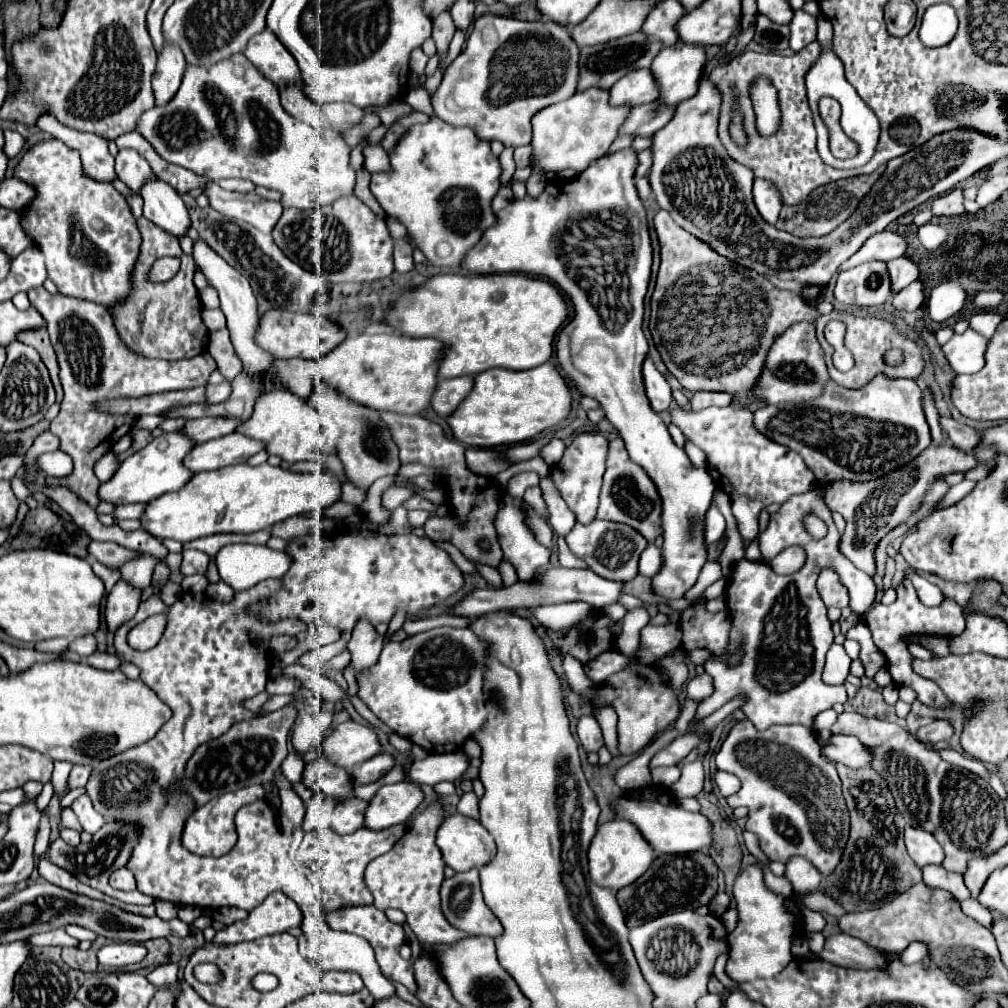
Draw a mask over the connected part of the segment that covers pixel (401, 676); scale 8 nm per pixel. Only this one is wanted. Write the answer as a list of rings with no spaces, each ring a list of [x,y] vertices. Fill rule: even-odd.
[[[455,627],[429,629],[429,631],[423,631],[423,633],[411,635],[411,637],[407,637],[407,639],[401,641],[401,643],[389,641],[389,643],[383,647],[383,651],[381,651],[379,661],[377,661],[371,669],[359,671],[359,675],[355,677],[357,687],[359,687],[357,697],[359,697],[381,721],[385,721],[389,727],[393,727],[397,735],[409,739],[411,743],[421,745],[427,753],[455,753],[455,751],[461,749],[463,743],[485,723],[485,717],[487,717],[487,709],[485,709],[485,703],[483,703],[483,667],[481,667],[481,663],[483,663],[483,651],[485,651],[485,645],[483,645],[483,641],[479,641],[479,639],[475,637],[473,631],[469,631],[469,629],[455,629]]]

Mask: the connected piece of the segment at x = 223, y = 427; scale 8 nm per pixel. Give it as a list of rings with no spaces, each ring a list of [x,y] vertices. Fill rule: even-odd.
[[[203,417],[203,419],[187,421],[185,433],[197,443],[205,443],[209,439],[217,439],[217,437],[233,433],[239,425],[241,421],[235,421],[229,417]]]

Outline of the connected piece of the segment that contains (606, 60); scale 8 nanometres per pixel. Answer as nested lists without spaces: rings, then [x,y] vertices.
[[[633,33],[627,37],[619,37],[613,39],[609,43],[603,45],[589,45],[581,49],[581,59],[579,59],[579,67],[581,67],[581,79],[579,79],[579,91],[587,89],[587,87],[601,87],[601,89],[609,89],[615,81],[619,81],[623,75],[627,75],[633,69],[641,69],[641,67],[649,67],[651,61],[657,57],[657,53],[661,51],[663,45],[659,45],[659,41],[655,41],[653,37],[647,37],[645,33]]]

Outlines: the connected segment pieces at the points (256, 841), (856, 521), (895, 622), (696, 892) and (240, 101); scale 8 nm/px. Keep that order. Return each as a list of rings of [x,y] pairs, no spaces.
[[[267,579],[253,589],[235,593],[231,605],[211,601],[203,593],[185,593],[183,599],[169,609],[169,623],[159,645],[143,653],[127,645],[127,633],[149,615],[167,611],[167,605],[161,601],[159,593],[141,603],[137,615],[115,631],[115,649],[119,657],[141,669],[141,679],[173,709],[173,717],[151,741],[95,765],[87,783],[87,795],[103,817],[131,821],[141,827],[139,845],[133,849],[127,867],[135,873],[137,889],[143,895],[155,901],[165,899],[175,905],[197,905],[205,909],[239,907],[251,911],[273,891],[283,891],[303,911],[307,959],[319,963],[323,969],[357,971],[369,993],[379,1001],[383,997],[393,997],[395,987],[379,971],[373,949],[363,937],[337,933],[327,925],[311,881],[305,879],[303,873],[297,873],[287,857],[293,837],[287,831],[279,831],[275,825],[275,811],[267,801],[257,801],[239,809],[235,815],[239,841],[222,857],[195,857],[181,845],[183,825],[193,809],[189,795],[179,793],[185,763],[201,743],[223,735],[237,721],[255,717],[241,701],[265,691],[269,659],[263,655],[261,645],[273,635],[297,635],[305,629],[297,619],[271,623],[249,611],[251,605],[269,601],[279,589],[279,579]]]
[[[945,441],[941,447],[929,447],[925,449],[917,459],[913,459],[909,465],[867,483],[851,483],[851,481],[833,481],[825,487],[825,503],[831,511],[839,511],[845,517],[847,529],[843,539],[843,553],[851,563],[869,575],[875,573],[875,561],[873,561],[873,549],[897,523],[907,519],[915,511],[915,497],[923,497],[931,485],[935,483],[935,477],[939,473],[949,473],[951,468],[970,470],[979,465],[975,455],[965,453],[951,445],[951,441]]]
[[[904,579],[897,587],[897,601],[891,603],[891,605],[877,605],[871,613],[869,613],[869,619],[867,619],[867,625],[873,633],[873,641],[875,645],[885,653],[887,657],[887,669],[893,677],[893,683],[897,685],[905,685],[905,687],[911,687],[915,693],[917,693],[917,699],[927,705],[927,707],[935,707],[935,709],[947,709],[947,707],[953,707],[951,699],[947,699],[947,695],[933,683],[933,681],[927,681],[923,677],[917,677],[913,673],[913,667],[911,667],[911,653],[907,649],[907,641],[903,641],[905,635],[909,633],[927,633],[927,635],[945,635],[945,637],[953,637],[953,635],[959,635],[963,633],[965,629],[965,617],[963,617],[963,611],[961,607],[951,601],[951,599],[945,599],[939,607],[925,607],[921,601],[919,601],[916,595],[915,588],[908,579]]]
[[[707,853],[657,855],[653,865],[635,883],[617,891],[617,901],[625,913],[627,927],[639,927],[645,921],[651,921],[665,913],[709,905],[709,901],[717,893],[717,871],[717,865],[711,861]]]
[[[235,53],[229,59],[209,65],[207,69],[189,65],[175,97],[167,105],[155,105],[147,109],[147,113],[139,117],[137,131],[165,161],[191,169],[197,175],[211,177],[213,181],[239,177],[267,189],[275,189],[281,193],[281,205],[285,209],[321,209],[339,197],[353,195],[355,171],[349,165],[351,147],[345,143],[345,139],[333,133],[331,137],[325,137],[303,121],[291,117],[279,103],[277,87],[267,81],[267,77],[263,77],[243,53]]]

